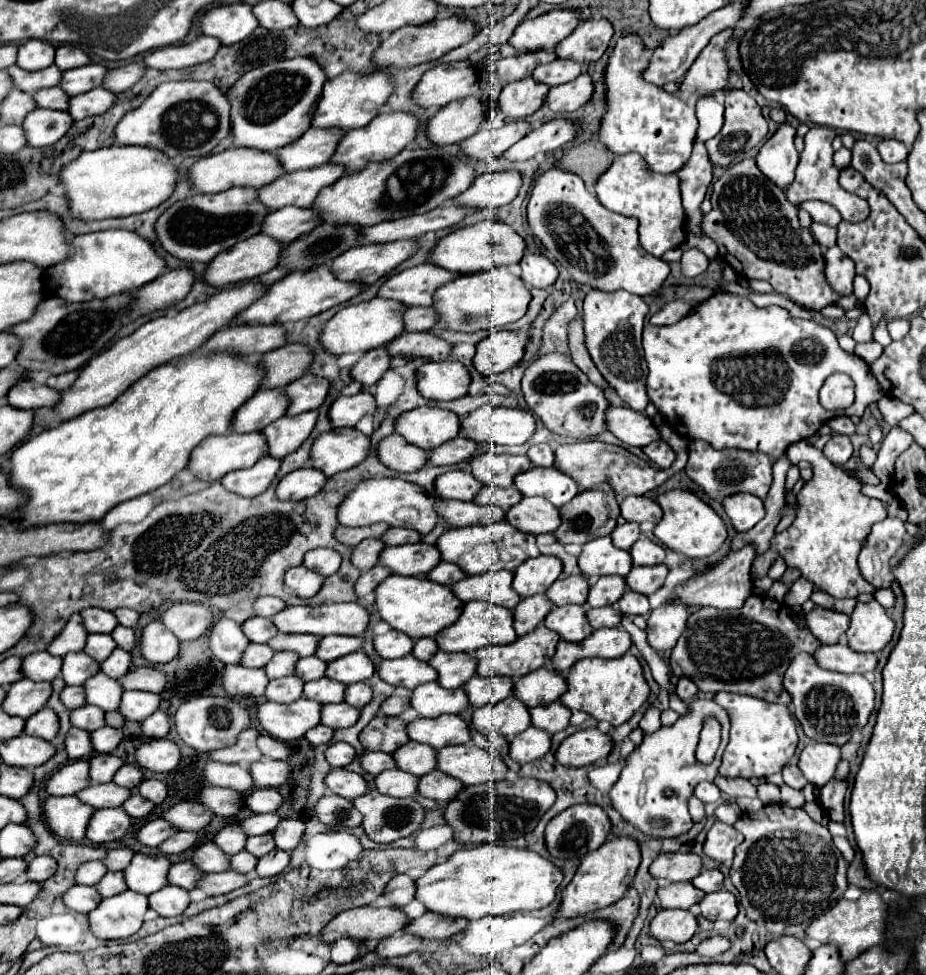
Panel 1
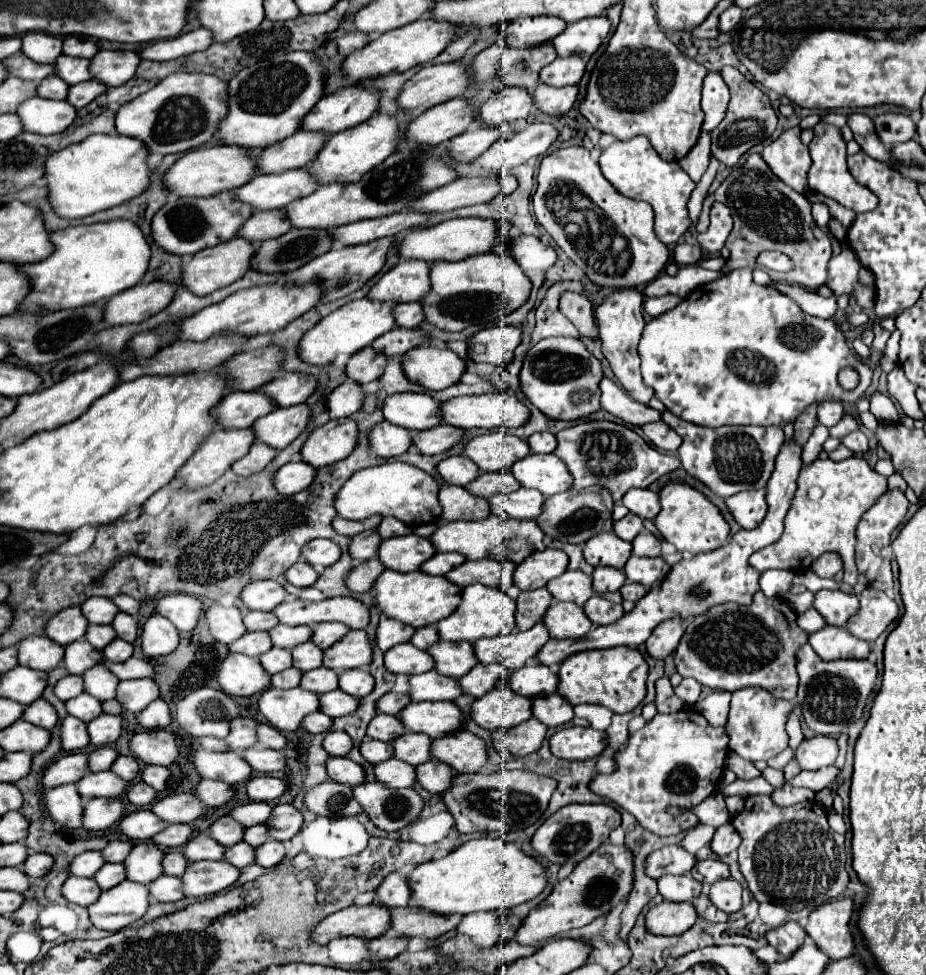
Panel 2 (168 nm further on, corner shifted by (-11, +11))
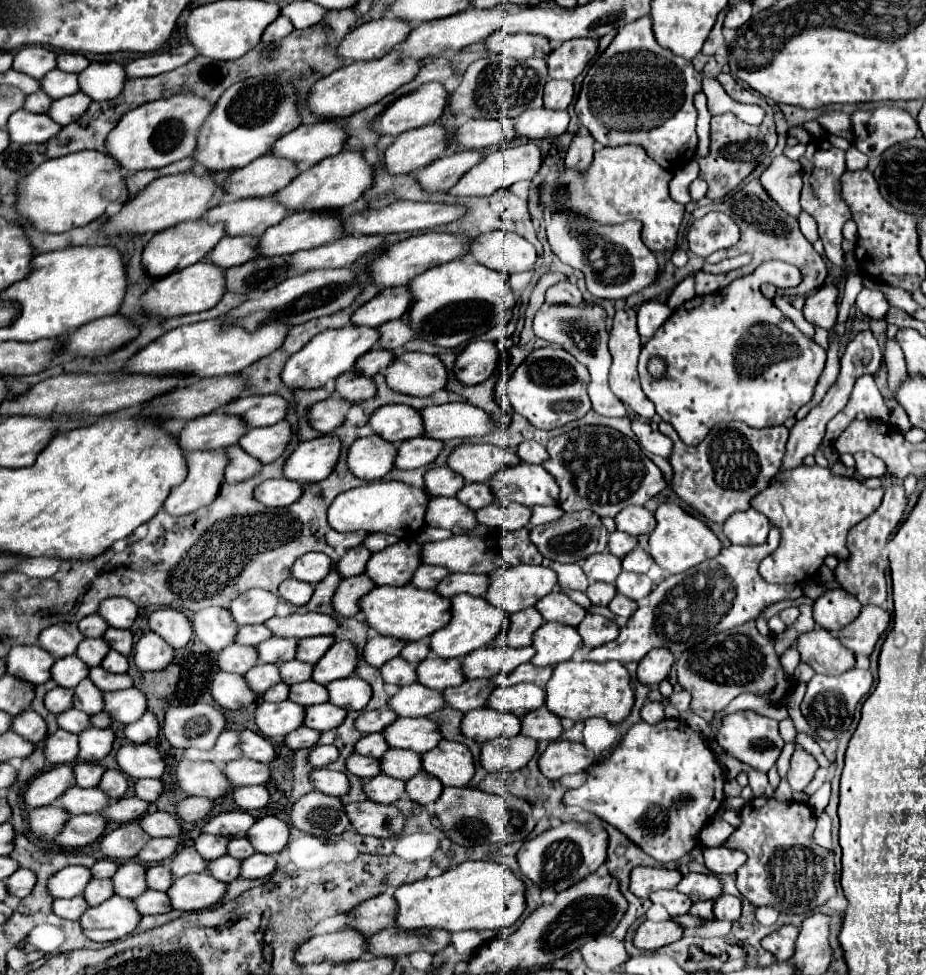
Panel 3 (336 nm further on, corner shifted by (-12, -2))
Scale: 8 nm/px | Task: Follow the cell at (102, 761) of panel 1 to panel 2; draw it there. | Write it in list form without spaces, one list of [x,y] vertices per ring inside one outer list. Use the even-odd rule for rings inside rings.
[[[100,746],[96,750],[92,750],[88,754],[88,768],[92,772],[102,772],[102,770],[108,770],[112,766],[112,762],[116,760],[118,752],[110,746]]]

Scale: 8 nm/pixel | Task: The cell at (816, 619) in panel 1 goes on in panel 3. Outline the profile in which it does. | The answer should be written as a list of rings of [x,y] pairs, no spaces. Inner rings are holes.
[[[835,587],[815,599],[813,617],[819,627],[837,635],[841,627],[849,625],[861,613],[861,607],[863,605],[849,591]]]

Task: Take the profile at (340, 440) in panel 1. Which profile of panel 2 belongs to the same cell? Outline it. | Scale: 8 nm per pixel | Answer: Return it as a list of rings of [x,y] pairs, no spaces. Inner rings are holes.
[[[350,418],[328,420],[324,426],[316,428],[304,442],[300,456],[314,468],[324,468],[336,464],[352,454],[358,444],[358,428]]]

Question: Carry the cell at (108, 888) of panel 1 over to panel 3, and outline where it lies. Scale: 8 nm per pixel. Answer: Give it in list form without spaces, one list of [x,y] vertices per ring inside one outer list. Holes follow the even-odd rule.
[[[91,879],[89,885],[83,889],[83,897],[87,905],[95,907],[113,895],[113,881],[111,879]]]

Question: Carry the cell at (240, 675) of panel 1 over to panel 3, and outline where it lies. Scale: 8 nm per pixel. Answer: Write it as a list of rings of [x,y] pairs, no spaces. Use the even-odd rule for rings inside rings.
[[[217,671],[211,681],[211,695],[217,705],[223,709],[241,709],[253,701],[257,701],[257,695],[247,687],[243,675],[237,673],[225,673]]]

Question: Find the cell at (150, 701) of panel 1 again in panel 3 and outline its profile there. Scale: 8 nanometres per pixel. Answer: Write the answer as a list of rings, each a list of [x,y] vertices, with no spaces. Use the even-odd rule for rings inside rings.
[[[135,687],[103,693],[103,701],[105,701],[103,711],[109,713],[111,719],[125,723],[125,725],[137,721],[147,709],[145,695],[141,691],[137,691]]]

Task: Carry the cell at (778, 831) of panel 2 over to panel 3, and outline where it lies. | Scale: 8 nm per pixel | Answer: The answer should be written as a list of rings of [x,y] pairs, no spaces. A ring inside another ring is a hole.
[[[753,797],[741,807],[741,825],[733,831],[733,835],[723,843],[729,849],[739,849],[747,853],[747,861],[737,871],[737,889],[739,893],[751,901],[753,905],[771,905],[781,913],[809,913],[815,907],[823,905],[829,897],[835,895],[835,863],[833,851],[821,849],[811,841],[811,833],[815,829],[815,813],[811,813],[809,805],[789,801],[781,803],[773,797]]]

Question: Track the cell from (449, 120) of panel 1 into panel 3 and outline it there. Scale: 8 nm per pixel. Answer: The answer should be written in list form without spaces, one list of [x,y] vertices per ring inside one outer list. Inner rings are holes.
[[[439,123],[405,131],[397,135],[395,141],[387,147],[383,157],[385,169],[389,169],[393,175],[417,171],[439,159],[445,151],[445,145],[445,129]]]

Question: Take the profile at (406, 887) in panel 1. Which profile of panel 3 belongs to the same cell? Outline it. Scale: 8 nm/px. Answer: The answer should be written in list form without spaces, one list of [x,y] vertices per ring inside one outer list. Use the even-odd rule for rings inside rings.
[[[381,893],[373,899],[367,899],[361,905],[357,905],[355,909],[351,909],[351,913],[353,913],[353,917],[347,921],[345,927],[351,927],[369,937],[369,935],[393,925],[395,913],[397,913],[397,903],[395,903],[393,895]]]

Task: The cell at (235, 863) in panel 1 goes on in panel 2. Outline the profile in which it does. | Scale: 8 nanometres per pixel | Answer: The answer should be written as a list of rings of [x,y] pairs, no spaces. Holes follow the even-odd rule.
[[[238,842],[226,850],[226,860],[236,868],[246,868],[254,862],[254,854],[256,848],[252,848],[248,842]]]

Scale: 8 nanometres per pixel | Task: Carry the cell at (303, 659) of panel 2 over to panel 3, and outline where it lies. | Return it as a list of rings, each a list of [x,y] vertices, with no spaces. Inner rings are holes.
[[[291,659],[291,661],[279,665],[279,673],[281,673],[283,683],[287,683],[287,685],[295,685],[295,683],[301,683],[301,681],[311,679],[313,667],[307,665],[307,663],[303,663],[303,661]]]

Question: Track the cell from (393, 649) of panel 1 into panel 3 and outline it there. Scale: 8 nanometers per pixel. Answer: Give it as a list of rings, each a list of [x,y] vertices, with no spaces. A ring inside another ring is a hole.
[[[377,635],[377,637],[373,637],[373,639],[367,641],[367,645],[365,645],[365,649],[363,649],[363,659],[365,659],[371,667],[381,667],[381,665],[387,663],[389,659],[397,657],[403,647],[405,647],[405,641],[401,641],[401,639]]]

